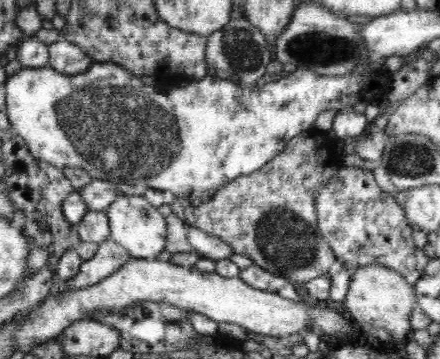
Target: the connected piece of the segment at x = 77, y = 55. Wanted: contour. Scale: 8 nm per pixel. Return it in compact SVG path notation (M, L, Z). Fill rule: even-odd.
M66 39L48 45L49 64L54 70L63 75L73 75L84 72L95 61L76 44Z

